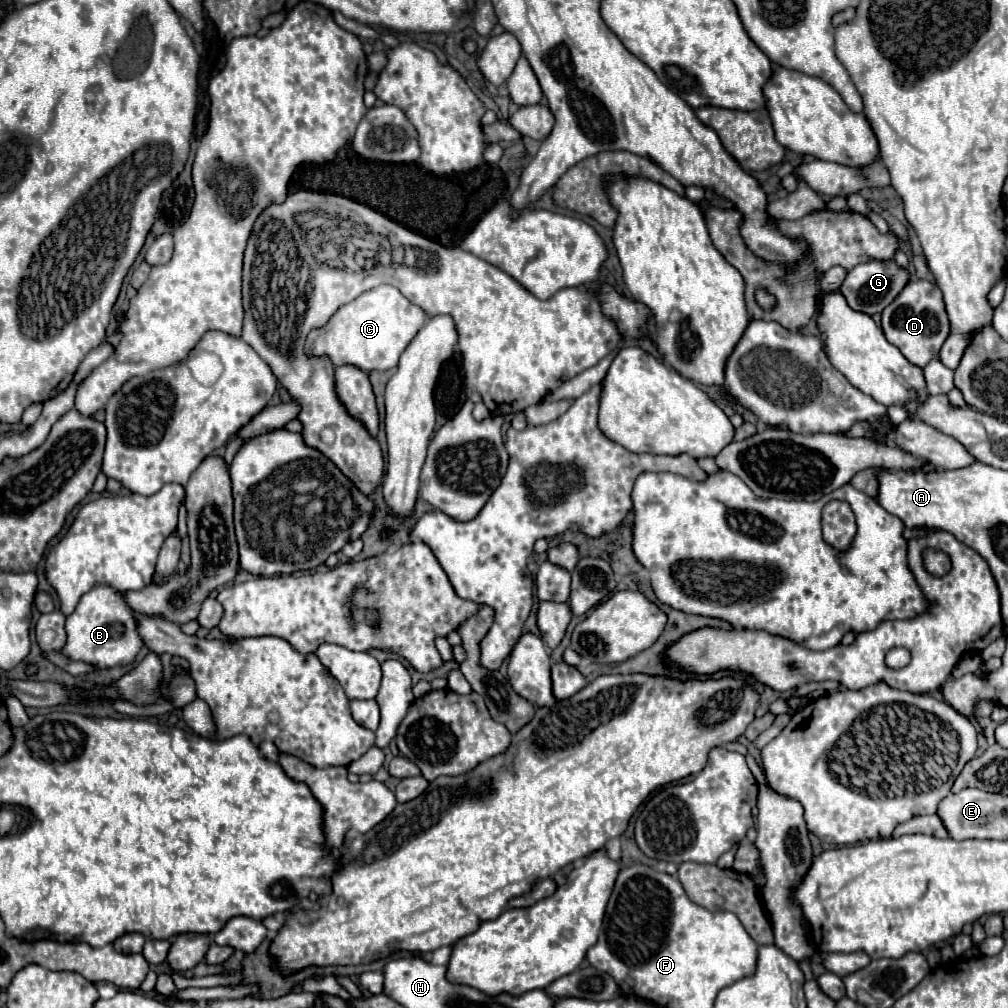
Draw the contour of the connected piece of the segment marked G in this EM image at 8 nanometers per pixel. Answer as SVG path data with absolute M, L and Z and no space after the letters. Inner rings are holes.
M869 260L847 272L839 292L845 296L849 308L873 316L873 314L881 314L881 310L887 308L895 300L895 296L905 288L907 282L909 282L909 270L899 268L895 260L887 260L887 262Z

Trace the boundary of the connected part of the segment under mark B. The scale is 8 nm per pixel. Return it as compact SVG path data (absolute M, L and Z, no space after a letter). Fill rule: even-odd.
M103 584L95 586L93 590L81 596L75 612L65 618L67 642L61 652L71 660L91 664L99 670L113 668L113 666L127 666L135 660L137 652L143 646L143 640L137 634L135 616L137 614L123 602L119 590Z

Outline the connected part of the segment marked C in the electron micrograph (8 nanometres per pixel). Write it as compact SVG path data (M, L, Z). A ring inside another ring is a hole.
M377 286L363 292L353 302L341 306L333 318L307 336L305 352L309 356L327 354L335 366L353 364L361 370L391 370L397 366L401 352L425 324L427 314L421 306L409 302L395 286Z

